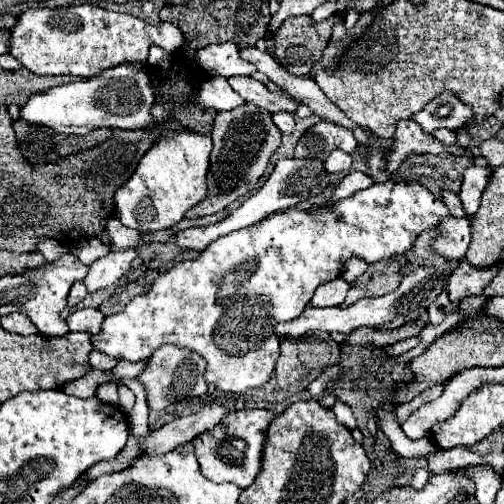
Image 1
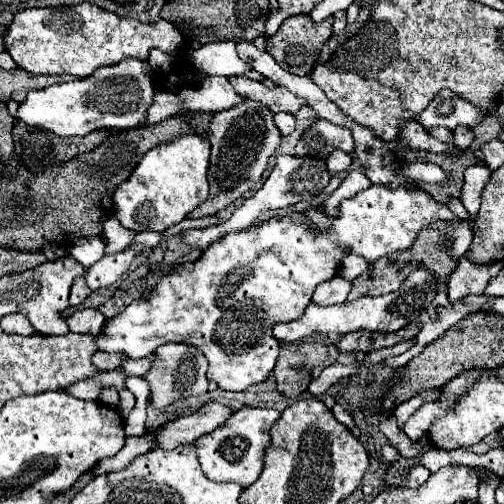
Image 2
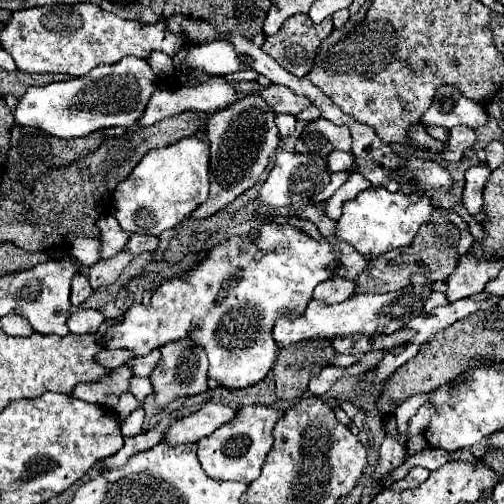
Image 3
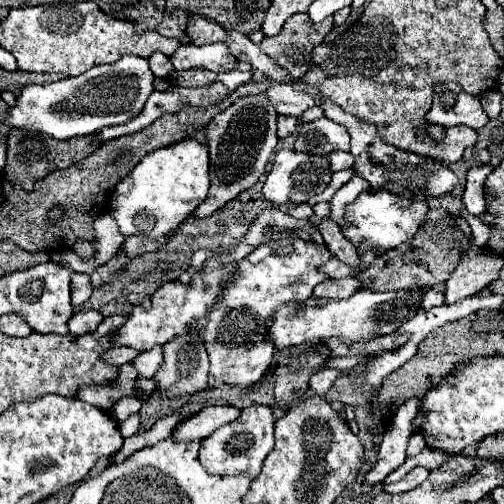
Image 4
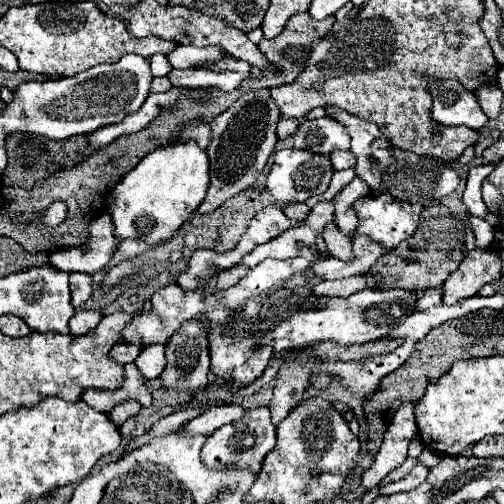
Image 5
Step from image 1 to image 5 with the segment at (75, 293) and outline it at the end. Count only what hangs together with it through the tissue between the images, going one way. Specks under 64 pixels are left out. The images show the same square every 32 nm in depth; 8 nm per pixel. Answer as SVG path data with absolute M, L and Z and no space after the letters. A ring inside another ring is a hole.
M70 274L70 292L72 292L72 306L80 308L92 294L92 276L90 274Z

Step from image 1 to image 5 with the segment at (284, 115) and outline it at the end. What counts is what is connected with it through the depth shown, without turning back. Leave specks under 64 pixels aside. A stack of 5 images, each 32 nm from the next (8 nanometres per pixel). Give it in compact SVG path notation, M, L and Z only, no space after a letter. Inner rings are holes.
M280 118L278 122L278 138L288 138L296 132L298 120L296 118Z

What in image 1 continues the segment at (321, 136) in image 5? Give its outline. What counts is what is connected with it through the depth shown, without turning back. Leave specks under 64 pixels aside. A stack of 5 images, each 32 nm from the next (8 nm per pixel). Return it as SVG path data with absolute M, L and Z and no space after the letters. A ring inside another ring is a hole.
M322 120L302 134L302 138L298 140L294 156L296 158L324 160L336 148L340 148L348 154L354 154L356 140L352 136L352 130Z

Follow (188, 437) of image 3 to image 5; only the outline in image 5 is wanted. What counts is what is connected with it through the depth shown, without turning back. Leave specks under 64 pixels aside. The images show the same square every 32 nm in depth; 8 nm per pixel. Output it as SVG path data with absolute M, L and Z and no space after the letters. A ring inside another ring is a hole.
M230 404L230 406L214 406L208 408L202 416L194 418L192 422L188 422L184 426L184 432L190 436L196 434L212 434L214 430L218 430L224 424L230 424L234 420L240 420L244 416L244 408L238 404Z

